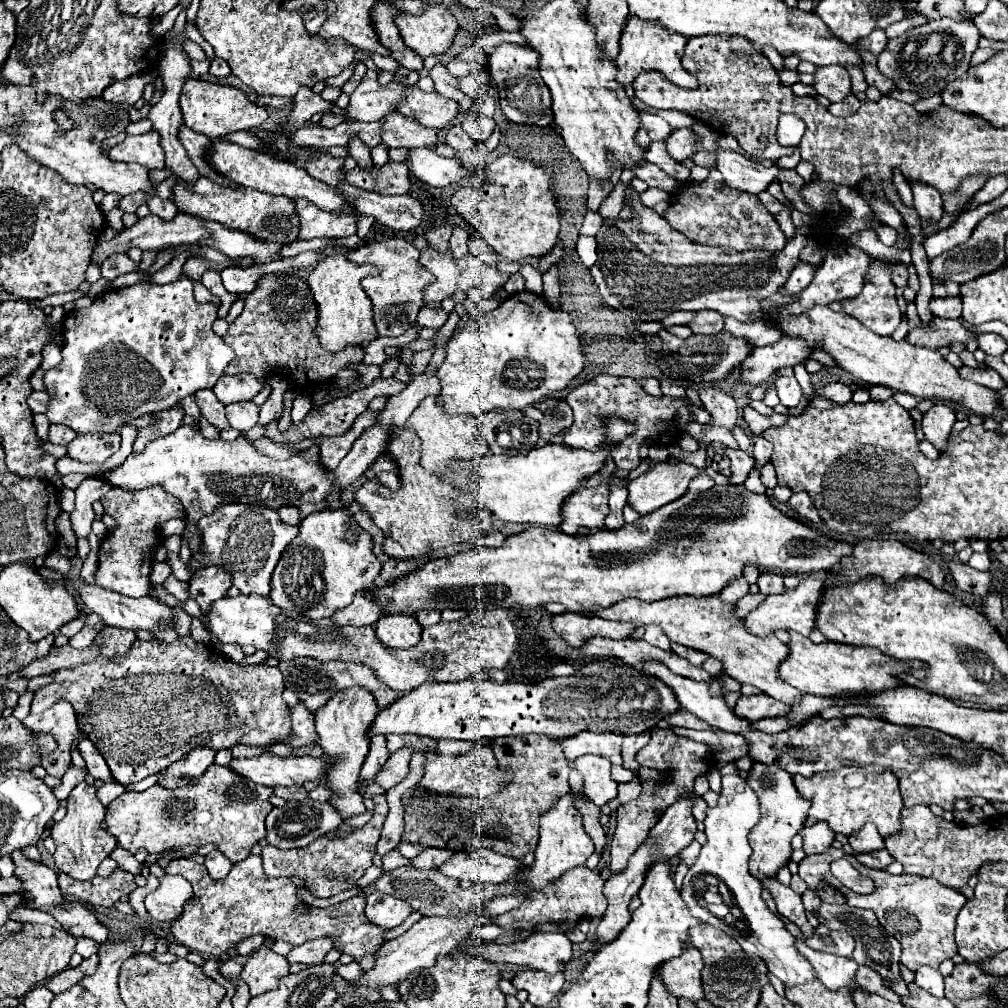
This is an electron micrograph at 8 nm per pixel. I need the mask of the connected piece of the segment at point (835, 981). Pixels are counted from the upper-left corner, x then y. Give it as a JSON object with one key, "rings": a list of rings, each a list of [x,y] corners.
{"rings":[[[798,940],[798,950],[810,960],[820,982],[828,990],[840,990],[840,988],[848,988],[850,992],[862,990],[860,986],[854,986],[854,978],[856,978],[856,970],[858,970],[858,964],[854,964],[854,960],[832,956],[826,952],[816,952],[816,950],[808,948],[804,944],[804,940]]]}

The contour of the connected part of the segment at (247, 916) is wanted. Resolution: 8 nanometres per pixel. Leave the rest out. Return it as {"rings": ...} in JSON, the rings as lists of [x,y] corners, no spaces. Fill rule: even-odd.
{"rings":[[[250,854],[240,864],[234,864],[228,878],[212,880],[206,868],[190,858],[176,858],[166,868],[168,874],[180,874],[192,882],[194,894],[198,896],[198,904],[186,904],[184,914],[172,924],[172,934],[176,942],[184,944],[188,950],[204,952],[210,956],[220,956],[230,948],[236,948],[242,940],[252,934],[262,934],[266,938],[284,940],[292,946],[304,944],[312,938],[334,938],[334,948],[340,954],[352,956],[360,962],[364,956],[378,956],[378,948],[386,942],[384,928],[376,928],[376,924],[368,924],[364,920],[364,896],[348,898],[340,904],[318,908],[306,904],[298,896],[298,886],[290,878],[268,878],[262,870],[262,858]],[[308,906],[306,912],[298,912],[296,908]]]}

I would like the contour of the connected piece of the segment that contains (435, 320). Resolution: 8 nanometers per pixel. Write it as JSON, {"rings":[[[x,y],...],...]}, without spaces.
{"rings":[[[422,308],[418,312],[416,324],[422,328],[440,328],[448,320],[448,312],[444,308]]]}

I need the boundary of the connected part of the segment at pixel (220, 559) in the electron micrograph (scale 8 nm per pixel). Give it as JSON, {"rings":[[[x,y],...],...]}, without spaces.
{"rings":[[[224,504],[214,514],[200,518],[196,522],[202,546],[194,552],[194,558],[188,562],[188,570],[196,572],[206,566],[220,566],[232,576],[232,584],[242,594],[270,594],[270,578],[278,564],[282,550],[296,538],[298,526],[284,524],[276,510],[264,506],[246,506],[246,504]]]}

